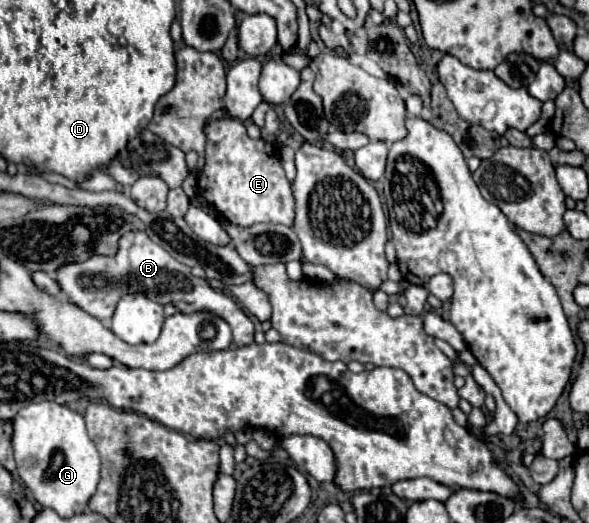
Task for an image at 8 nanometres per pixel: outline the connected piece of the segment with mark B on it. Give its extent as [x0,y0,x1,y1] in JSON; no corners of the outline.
[54,231,254,347]

